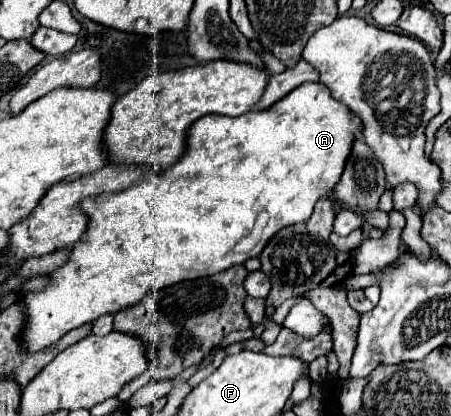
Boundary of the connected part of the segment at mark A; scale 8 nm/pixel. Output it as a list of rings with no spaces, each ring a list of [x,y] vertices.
[[[306,82],[298,88],[294,88],[288,96],[284,96],[282,100],[278,100],[276,104],[272,104],[270,108],[264,110],[250,110],[248,114],[242,116],[220,116],[220,114],[208,114],[204,118],[200,118],[198,122],[192,124],[190,130],[190,138],[188,138],[188,146],[186,146],[186,154],[184,158],[174,164],[172,168],[152,174],[148,178],[144,178],[140,184],[130,186],[122,192],[114,192],[114,194],[100,194],[96,198],[86,198],[82,202],[84,210],[88,210],[90,214],[90,224],[88,224],[88,232],[80,238],[80,242],[74,244],[72,252],[70,252],[70,260],[54,270],[52,276],[52,284],[46,286],[42,292],[24,292],[22,302],[26,306],[28,312],[28,322],[22,334],[22,344],[28,352],[36,352],[42,350],[54,342],[58,342],[66,332],[70,332],[72,328],[78,328],[86,322],[94,322],[98,316],[106,314],[106,312],[118,312],[124,306],[134,306],[136,302],[140,302],[140,298],[148,292],[148,290],[160,290],[164,286],[172,286],[176,282],[184,282],[184,280],[194,280],[194,278],[202,278],[202,276],[212,276],[216,272],[222,272],[230,266],[236,264],[244,264],[244,260],[258,256],[262,252],[262,248],[266,246],[266,242],[282,228],[286,228],[288,224],[296,224],[296,222],[304,222],[316,202],[322,196],[328,196],[328,192],[338,184],[340,174],[344,172],[344,166],[348,162],[348,154],[352,152],[352,144],[356,138],[360,138],[364,132],[364,122],[344,104],[336,102],[330,96],[328,86],[320,84],[320,82]]]

